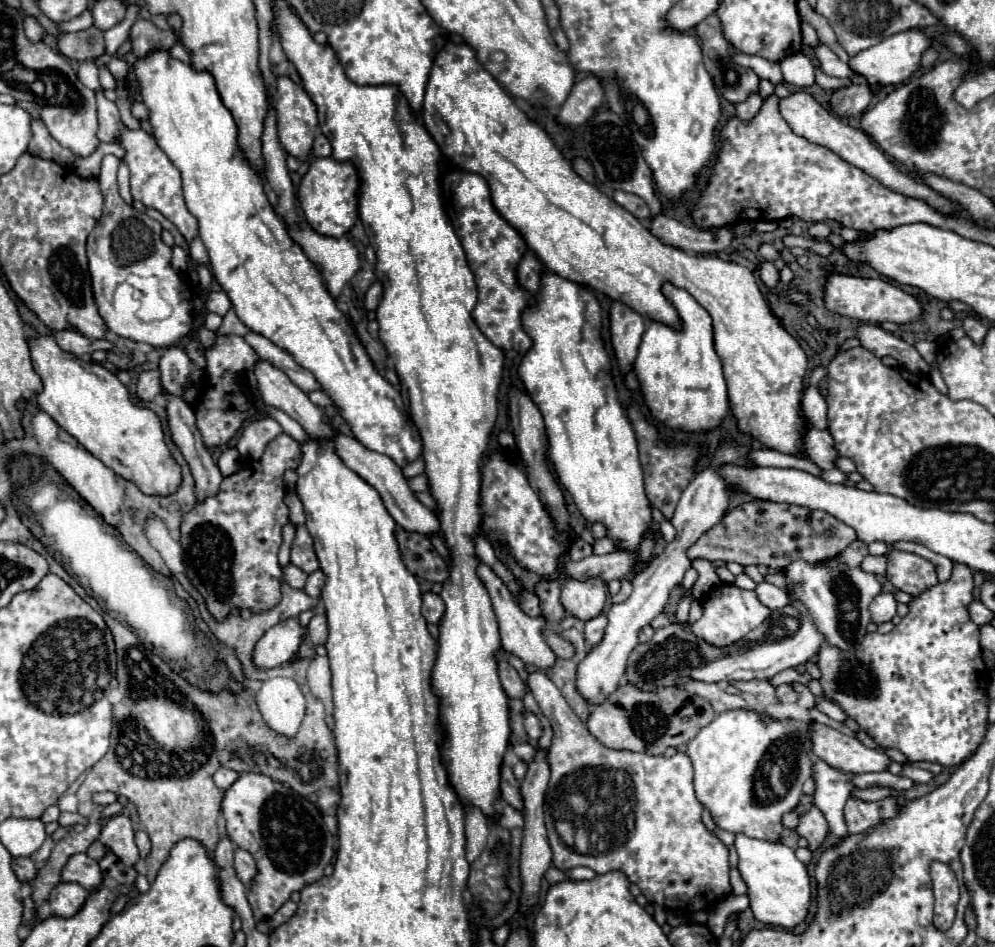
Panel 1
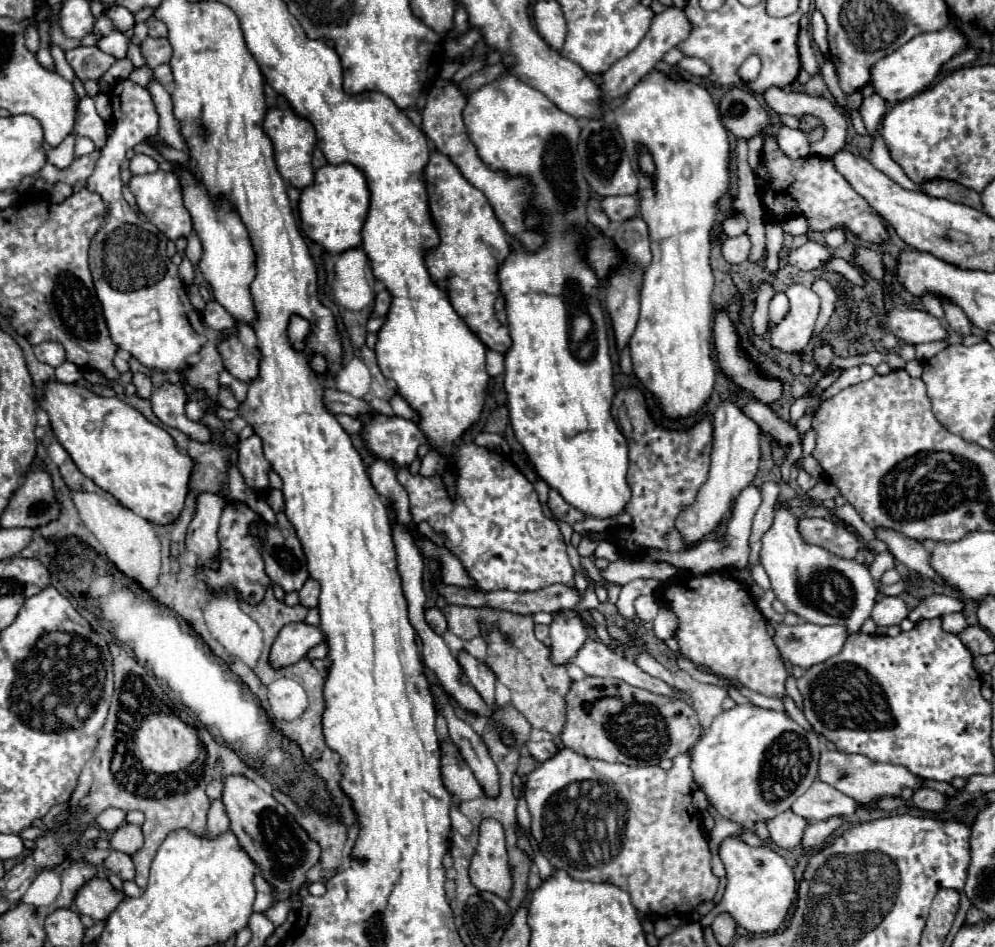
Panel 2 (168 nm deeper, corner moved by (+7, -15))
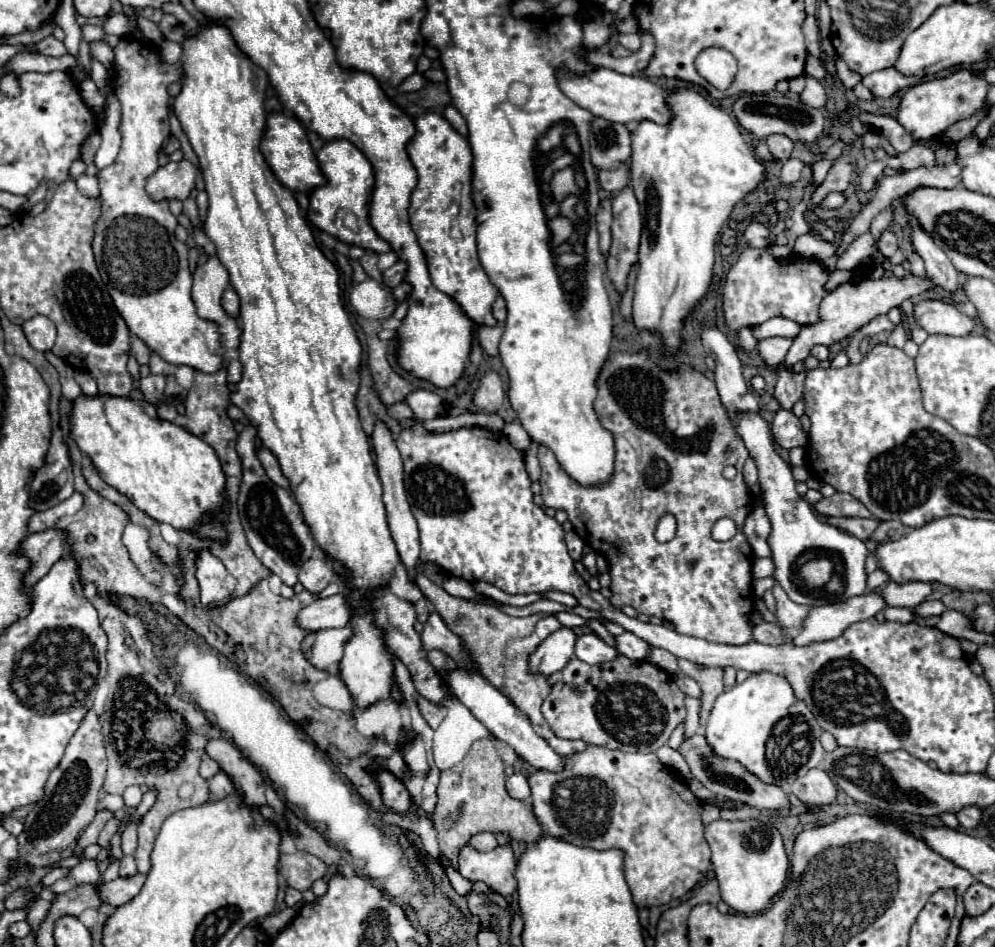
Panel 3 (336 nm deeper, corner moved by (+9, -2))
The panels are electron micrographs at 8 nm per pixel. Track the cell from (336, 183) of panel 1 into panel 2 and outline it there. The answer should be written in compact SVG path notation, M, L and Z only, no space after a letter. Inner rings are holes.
M351 163L323 165L315 171L315 183L301 191L299 217L305 235L337 255L361 247L361 227L369 211L369 189L365 175Z

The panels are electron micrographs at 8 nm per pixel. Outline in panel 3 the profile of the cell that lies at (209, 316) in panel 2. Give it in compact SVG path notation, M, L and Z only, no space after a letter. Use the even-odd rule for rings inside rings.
M229 288L229 290L223 292L221 306L223 306L223 310L225 310L229 316L239 316L239 298L237 298L237 294L235 294L233 288Z

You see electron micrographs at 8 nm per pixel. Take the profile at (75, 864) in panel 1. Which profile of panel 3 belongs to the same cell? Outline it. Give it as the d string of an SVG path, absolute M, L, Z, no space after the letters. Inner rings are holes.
M135 874L133 878L117 878L111 882L97 884L95 890L97 890L97 896L101 902L117 908L117 906L123 906L125 902L129 902L131 898L135 898L139 894L139 890L145 884L145 878L147 878L145 874Z

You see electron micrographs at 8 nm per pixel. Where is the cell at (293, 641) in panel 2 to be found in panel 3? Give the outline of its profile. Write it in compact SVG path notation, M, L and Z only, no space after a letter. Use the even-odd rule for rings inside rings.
M343 594L329 598L317 598L311 606L305 606L297 614L297 626L303 630L327 630L327 628L345 628L351 618L351 610L345 604Z

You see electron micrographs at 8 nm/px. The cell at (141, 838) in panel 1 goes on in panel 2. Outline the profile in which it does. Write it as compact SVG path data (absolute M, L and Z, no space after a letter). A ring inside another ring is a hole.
M123 823L111 837L111 849L123 851L127 855L133 855L143 845L143 831L139 825Z

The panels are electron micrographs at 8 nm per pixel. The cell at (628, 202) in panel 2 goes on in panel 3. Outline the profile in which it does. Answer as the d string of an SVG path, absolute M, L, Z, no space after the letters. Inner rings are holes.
M619 166L613 170L603 170L603 172L599 172L599 184L605 192L617 194L629 184L629 170L625 166Z

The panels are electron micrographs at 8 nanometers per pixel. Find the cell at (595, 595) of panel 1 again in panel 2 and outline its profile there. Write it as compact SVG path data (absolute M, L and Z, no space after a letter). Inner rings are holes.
M565 611L563 615L553 615L551 623L551 663L567 665L573 661L577 651L587 641L587 629L579 615Z

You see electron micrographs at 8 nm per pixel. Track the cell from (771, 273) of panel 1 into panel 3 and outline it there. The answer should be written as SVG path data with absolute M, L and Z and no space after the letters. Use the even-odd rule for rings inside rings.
M843 150L843 154L837 158L837 162L833 164L833 168L829 170L827 178L817 186L817 190L813 192L809 204L809 212L813 212L819 202L829 194L829 192L843 192L847 186L849 186L849 180L853 176L853 164L851 164L851 158L849 158L849 152Z

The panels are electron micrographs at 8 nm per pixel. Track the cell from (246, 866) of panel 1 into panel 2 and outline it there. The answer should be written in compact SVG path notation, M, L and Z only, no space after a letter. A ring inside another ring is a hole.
M257 873L257 877L255 877L255 885L257 885L257 897L255 897L253 909L255 909L257 913L265 913L267 909L271 909L271 907L275 905L275 897L273 897L275 889L273 889L259 873Z

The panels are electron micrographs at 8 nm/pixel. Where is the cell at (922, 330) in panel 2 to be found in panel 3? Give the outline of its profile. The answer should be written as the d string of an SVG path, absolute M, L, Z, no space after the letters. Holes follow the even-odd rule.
M921 300L913 310L915 322L929 334L965 336L975 328L975 320L943 300Z

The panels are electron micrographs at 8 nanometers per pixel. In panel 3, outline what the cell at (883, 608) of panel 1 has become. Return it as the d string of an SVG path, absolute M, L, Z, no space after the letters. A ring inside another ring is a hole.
M889 582L881 590L881 598L891 608L911 608L913 610L931 594L931 590L933 588L929 582L903 582L903 584Z

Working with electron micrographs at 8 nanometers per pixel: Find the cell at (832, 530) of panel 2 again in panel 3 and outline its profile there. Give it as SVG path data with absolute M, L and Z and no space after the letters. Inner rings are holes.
M827 518L827 522L837 526L839 530L845 530L851 536L863 540L863 542L871 536L871 532L879 524L879 520L865 520L865 518Z

